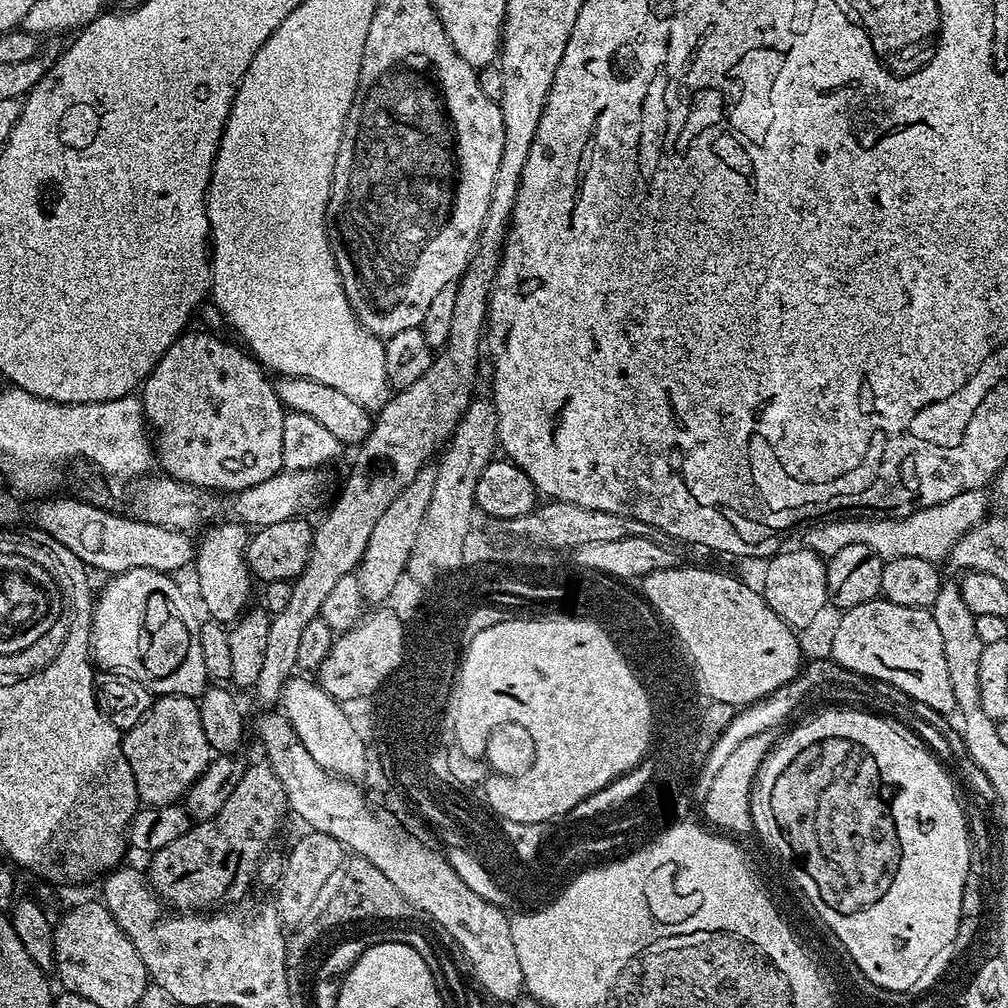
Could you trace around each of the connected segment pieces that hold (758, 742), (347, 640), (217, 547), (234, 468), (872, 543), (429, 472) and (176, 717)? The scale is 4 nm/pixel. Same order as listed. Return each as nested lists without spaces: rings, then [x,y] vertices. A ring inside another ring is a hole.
[[[780,728],[762,730],[762,734],[754,734],[750,738],[745,738],[727,756],[726,763],[719,768],[718,774],[714,774],[714,779],[710,782],[710,791],[706,793],[706,798],[702,801],[704,816],[709,820],[707,823],[713,829],[724,834],[731,834],[733,837],[744,836],[747,832],[753,831],[752,811],[750,810],[752,784],[756,780],[758,766],[762,766],[762,762],[770,754],[772,747],[779,742],[781,735]],[[728,832],[733,832],[733,834]]]
[[[367,615],[355,628],[333,639],[330,654],[319,666],[318,683],[322,688],[331,689],[336,696],[358,697],[360,692],[372,692],[400,658],[401,630],[393,615],[378,615],[376,619]]]
[[[216,522],[203,529],[204,537],[198,540],[194,548],[194,569],[196,568],[196,584],[200,587],[201,601],[199,600],[199,603],[202,605],[202,608],[202,603],[204,603],[204,608],[208,611],[207,615],[215,620],[216,623],[232,626],[244,615],[246,609],[249,607],[248,599],[252,596],[252,584],[254,585],[254,580],[248,571],[248,562],[246,559],[250,539],[249,529],[239,522],[224,523]]]
[[[185,331],[174,341],[144,381],[144,419],[154,433],[155,459],[173,480],[220,494],[235,494],[266,482],[266,478],[276,476],[284,468],[282,430],[286,409],[278,398],[275,383],[268,381],[269,373],[251,352],[239,343],[231,344],[216,336],[220,334],[215,331],[192,331]]]
[[[975,488],[966,490],[966,494],[958,494],[950,498],[950,502],[938,502],[938,506],[926,506],[916,512],[910,513],[909,516],[882,516],[879,518],[829,518],[813,523],[807,529],[802,540],[803,547],[809,548],[811,552],[816,552],[822,557],[833,556],[842,550],[842,546],[851,544],[861,544],[870,546],[874,554],[878,554],[884,561],[893,560],[894,558],[926,558],[933,562],[947,561],[952,555],[952,548],[958,541],[966,535],[974,525],[979,524],[985,519],[986,513],[990,508],[990,496],[984,488]]]
[[[426,466],[418,470],[418,474],[414,474],[414,482],[410,482],[410,486],[406,486],[406,490],[402,490],[402,494],[398,494],[398,498],[394,498],[390,506],[386,506],[382,518],[378,518],[378,523],[374,525],[358,569],[360,589],[364,591],[365,601],[378,604],[386,600],[393,589],[391,581],[406,573],[408,559],[422,526],[422,518],[426,518],[426,506],[430,506],[430,497],[434,494],[435,478],[435,467]]]
[[[160,696],[157,701],[157,704],[151,705],[147,715],[137,719],[133,728],[127,729],[122,736],[126,762],[130,762],[140,802],[144,806],[150,804],[166,806],[183,801],[192,784],[207,770],[214,759],[213,750],[206,742],[206,733],[202,730],[199,703],[191,696]]]

